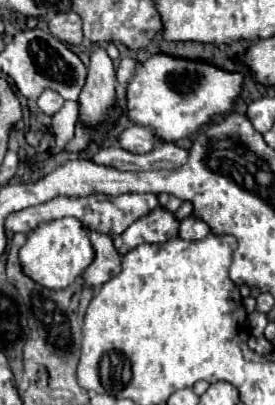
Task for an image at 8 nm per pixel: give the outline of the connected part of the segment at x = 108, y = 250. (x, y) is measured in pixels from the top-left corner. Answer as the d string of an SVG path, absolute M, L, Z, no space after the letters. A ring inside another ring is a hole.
M89 232L89 240L95 248L95 260L83 272L83 280L89 286L99 288L111 278L111 274L117 276L121 272L121 256L113 246L111 236L101 234L101 232Z

